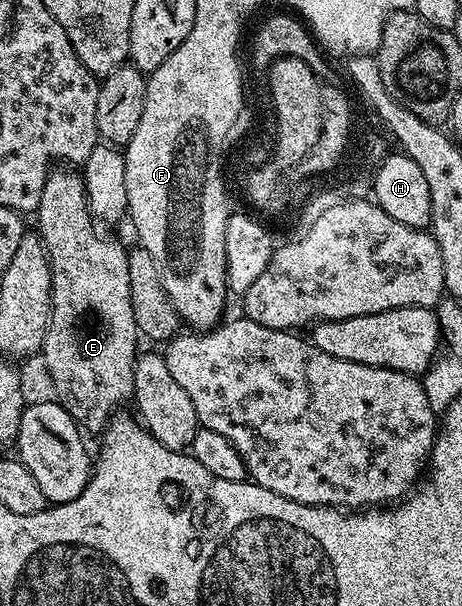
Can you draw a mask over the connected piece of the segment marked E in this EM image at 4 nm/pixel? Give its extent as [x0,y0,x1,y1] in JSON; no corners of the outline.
[34,168,138,431]

